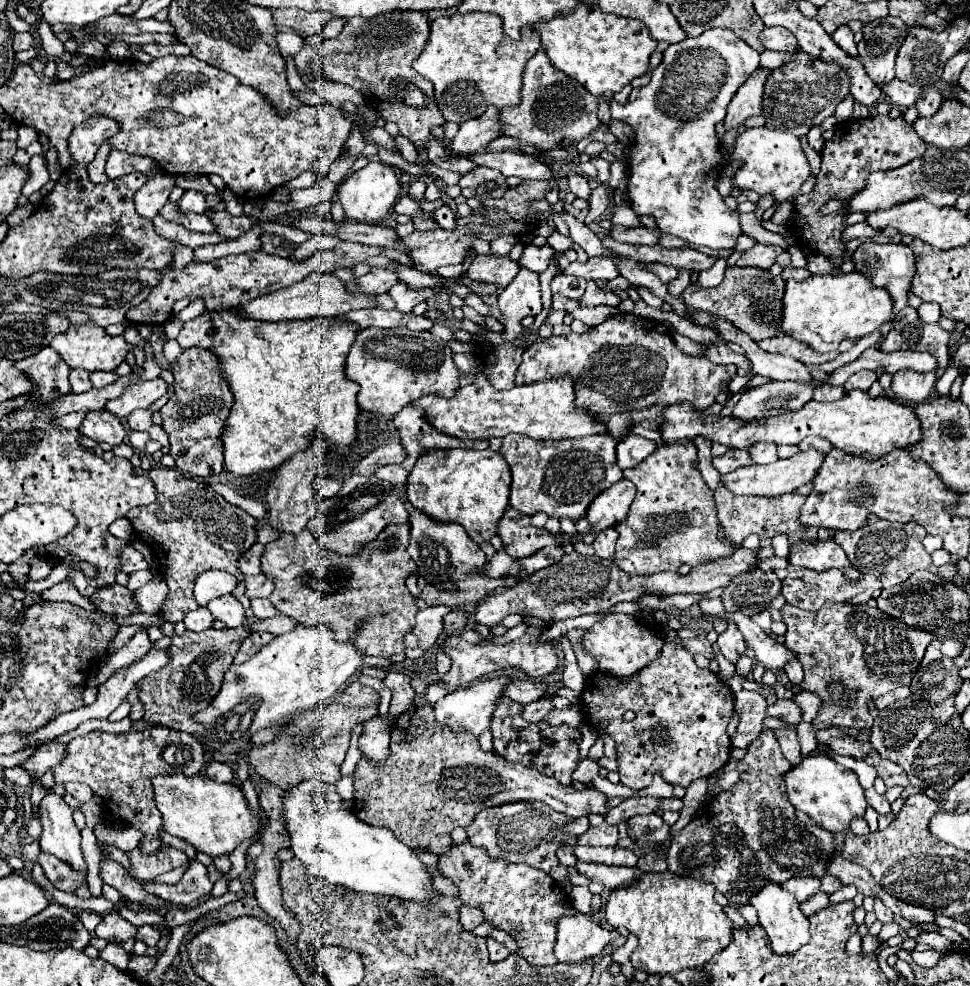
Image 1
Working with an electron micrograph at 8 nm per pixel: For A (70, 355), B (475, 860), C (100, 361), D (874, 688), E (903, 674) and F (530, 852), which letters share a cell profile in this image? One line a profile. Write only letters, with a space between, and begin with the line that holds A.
A C
B
D E
F

